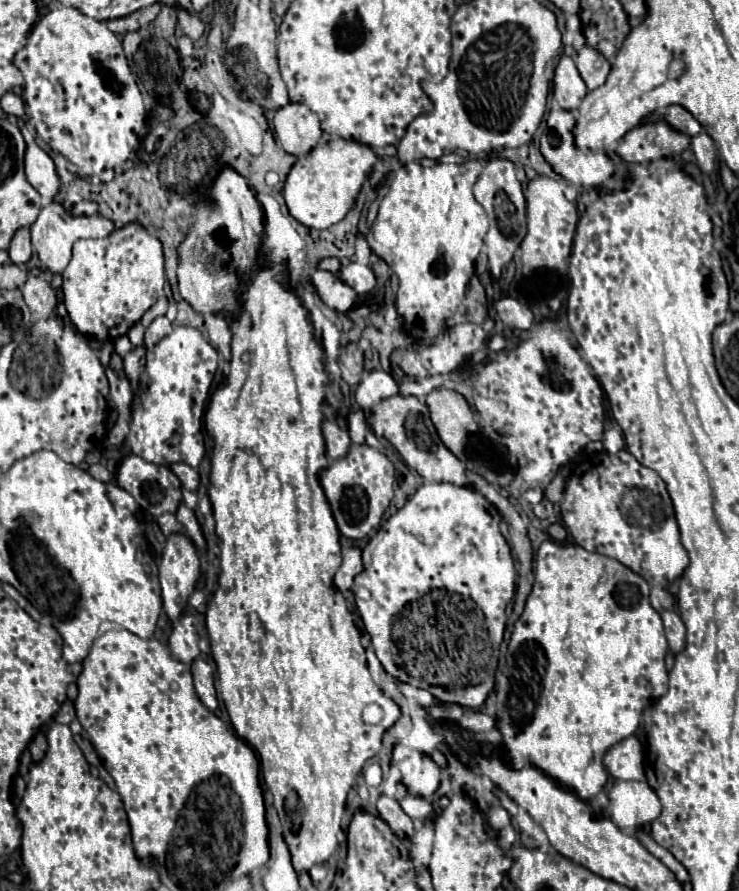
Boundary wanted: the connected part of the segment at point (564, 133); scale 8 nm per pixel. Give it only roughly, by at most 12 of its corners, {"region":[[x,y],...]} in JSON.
{"region":[[551,111],[539,143],[553,173],[577,187],[613,175],[605,153],[575,147],[575,111]]}

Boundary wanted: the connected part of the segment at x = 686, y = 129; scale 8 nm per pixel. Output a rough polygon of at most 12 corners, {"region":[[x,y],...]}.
{"region":[[671,105],[663,119],[679,133],[693,137],[701,125],[683,107]]}

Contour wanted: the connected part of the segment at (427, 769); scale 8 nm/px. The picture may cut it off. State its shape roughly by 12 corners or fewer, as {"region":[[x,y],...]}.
{"region":[[395,745],[391,765],[413,797],[429,799],[441,769],[427,753]]}

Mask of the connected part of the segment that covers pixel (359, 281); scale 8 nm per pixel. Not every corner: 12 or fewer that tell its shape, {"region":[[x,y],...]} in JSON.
{"region":[[357,261],[341,265],[335,275],[357,295],[375,287],[371,269]]}

